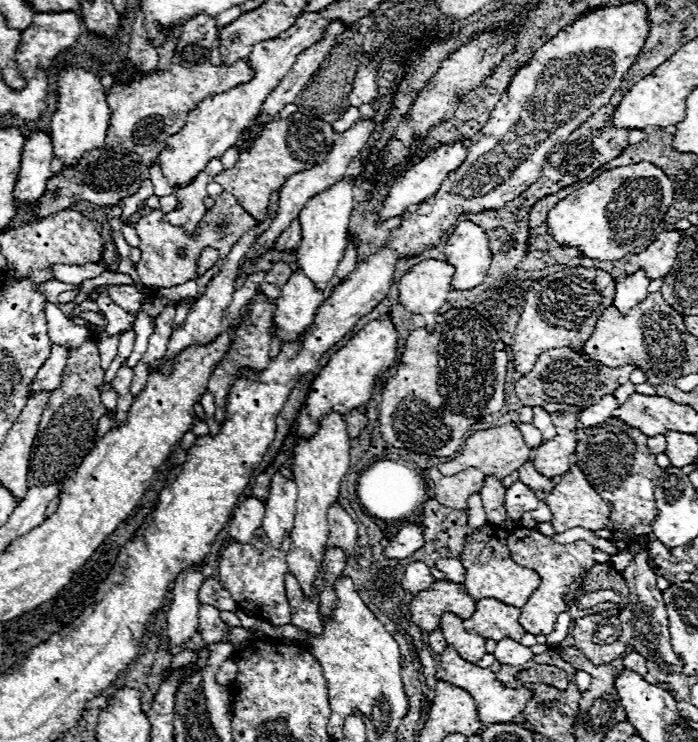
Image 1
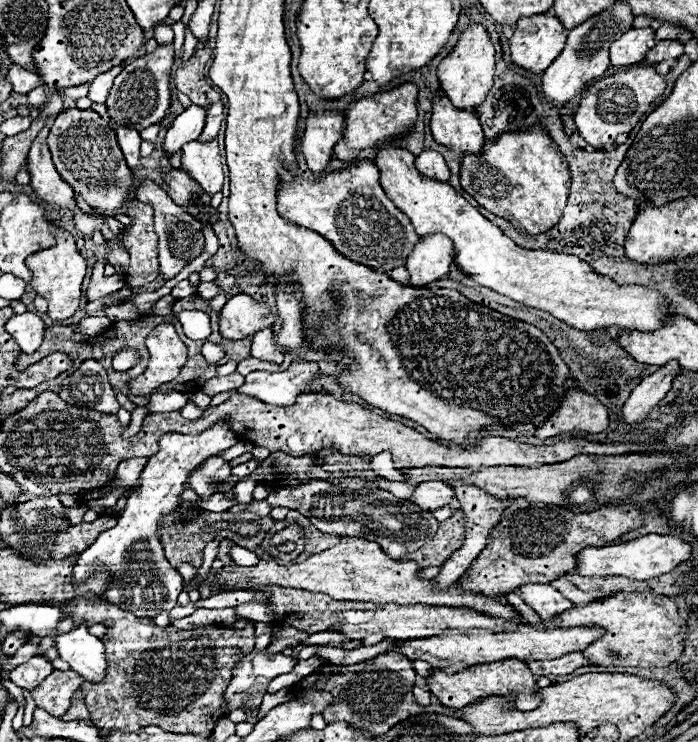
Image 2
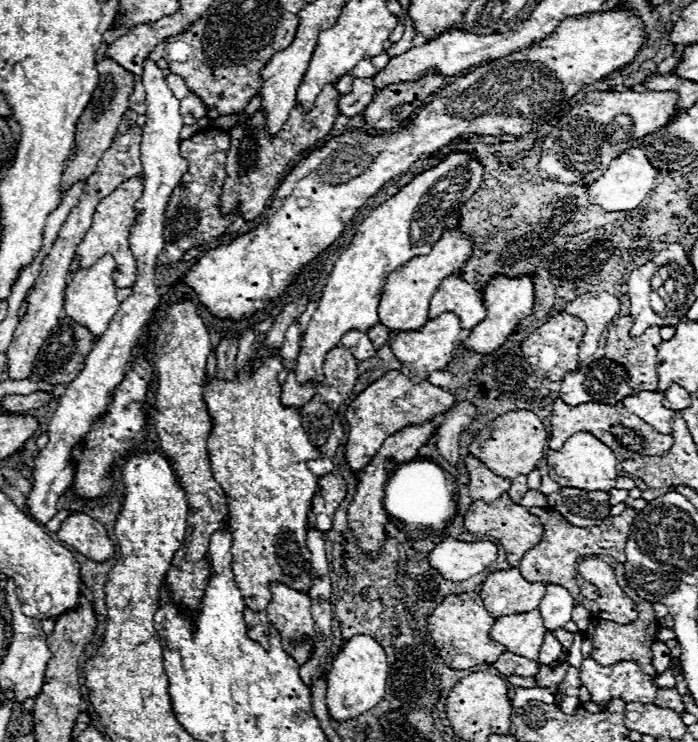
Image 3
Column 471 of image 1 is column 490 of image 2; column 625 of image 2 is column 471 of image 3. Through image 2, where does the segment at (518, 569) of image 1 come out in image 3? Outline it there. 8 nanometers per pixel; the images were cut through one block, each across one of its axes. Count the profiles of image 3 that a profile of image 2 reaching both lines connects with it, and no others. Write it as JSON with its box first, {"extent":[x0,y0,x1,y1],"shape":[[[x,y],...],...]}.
{"extent":[464,494,544,568],"shape":[[[508,494],[500,496],[492,504],[484,504],[482,500],[474,500],[472,506],[468,508],[466,516],[464,516],[464,528],[470,534],[476,534],[476,536],[492,536],[492,538],[496,538],[498,544],[502,546],[502,550],[506,552],[506,562],[512,568],[518,566],[524,552],[534,548],[542,540],[542,534],[544,534],[544,528],[542,528],[540,520],[536,516],[532,516],[524,506],[514,504],[508,498]]]}

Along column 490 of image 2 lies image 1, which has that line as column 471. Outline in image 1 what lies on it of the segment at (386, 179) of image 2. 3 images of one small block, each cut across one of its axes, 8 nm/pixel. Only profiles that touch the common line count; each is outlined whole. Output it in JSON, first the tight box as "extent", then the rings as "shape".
{"extent":[446,220,490,290],"shape":[[[468,220],[458,222],[446,240],[446,262],[456,268],[452,278],[454,290],[476,288],[490,268],[490,248],[484,230]]]}

